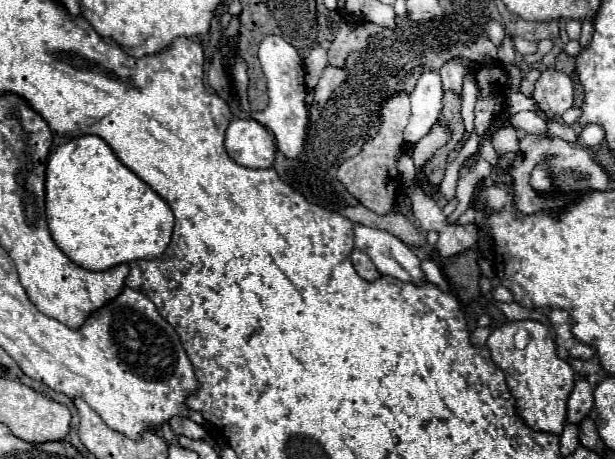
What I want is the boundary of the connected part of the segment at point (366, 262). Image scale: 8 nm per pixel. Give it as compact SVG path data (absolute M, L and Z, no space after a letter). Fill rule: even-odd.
M358 248L352 252L352 264L354 264L354 270L356 270L364 280L372 282L372 280L380 278L380 272L376 270L374 262L372 262L364 252L360 252Z

